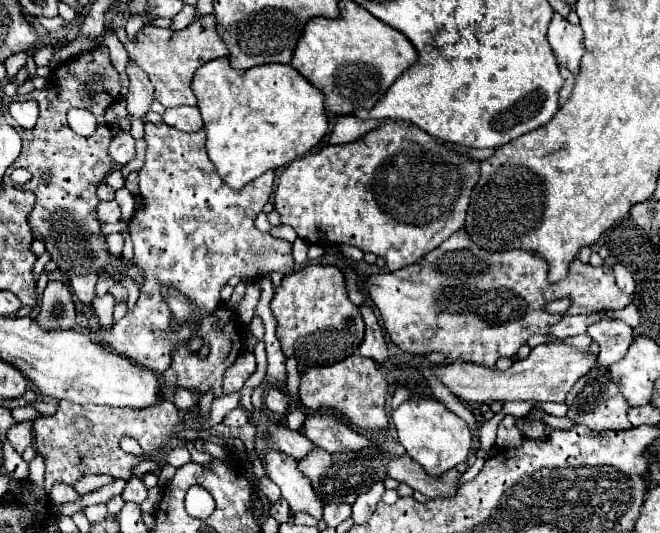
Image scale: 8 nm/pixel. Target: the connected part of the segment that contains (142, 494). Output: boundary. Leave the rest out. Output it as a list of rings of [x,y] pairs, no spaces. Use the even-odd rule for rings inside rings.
[[[135,476],[135,478],[129,478],[129,480],[127,480],[127,486],[125,486],[125,490],[123,490],[121,496],[123,496],[127,502],[139,504],[139,502],[143,502],[143,500],[147,498],[147,488],[145,488],[143,480]]]

